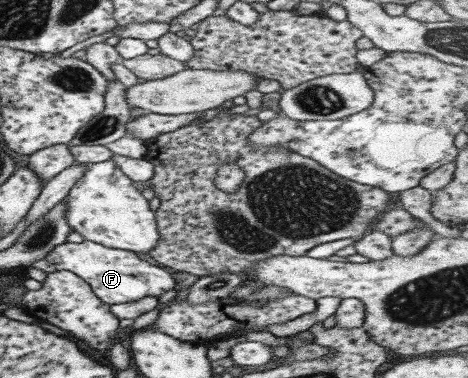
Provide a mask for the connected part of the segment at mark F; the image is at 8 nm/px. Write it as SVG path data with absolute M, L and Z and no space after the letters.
M90 241L81 243L62 243L53 246L44 258L32 262L30 268L38 268L45 273L59 270L67 270L79 276L91 288L91 291L108 305L120 304L132 300L138 300L145 296L159 296L172 290L175 278L164 267L150 265L136 257L130 251L106 248L105 246Z

